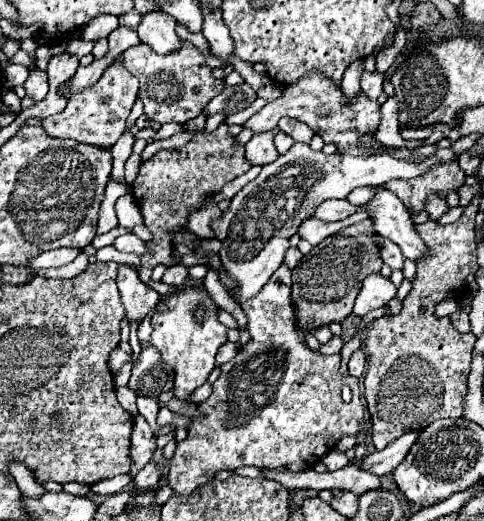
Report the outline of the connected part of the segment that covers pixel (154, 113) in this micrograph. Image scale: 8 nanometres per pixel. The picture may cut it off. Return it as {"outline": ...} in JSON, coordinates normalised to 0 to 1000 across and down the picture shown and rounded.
{"outline":[[[386,77],[374,81],[366,100],[324,104],[304,84],[283,84],[254,104],[254,127],[287,154],[287,192],[295,196],[300,223],[324,238],[366,234],[382,238],[415,219],[436,188],[461,177],[465,154],[440,146],[440,131],[428,127],[424,107]]]}

